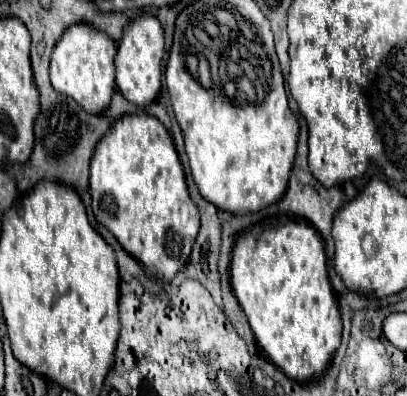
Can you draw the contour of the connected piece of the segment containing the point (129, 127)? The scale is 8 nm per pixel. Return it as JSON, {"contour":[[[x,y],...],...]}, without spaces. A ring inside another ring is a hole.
{"contour":[[[124,114],[100,138],[90,164],[90,194],[96,220],[140,260],[150,276],[170,282],[186,264],[200,220],[188,196],[186,176],[172,136],[148,114]]]}

